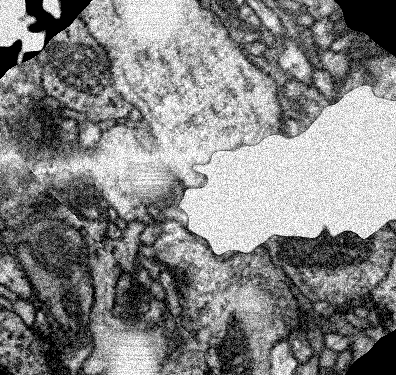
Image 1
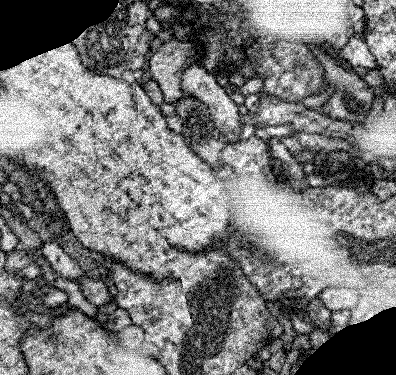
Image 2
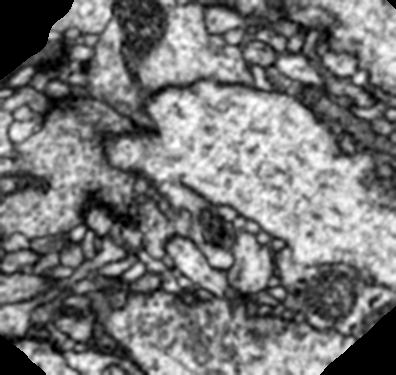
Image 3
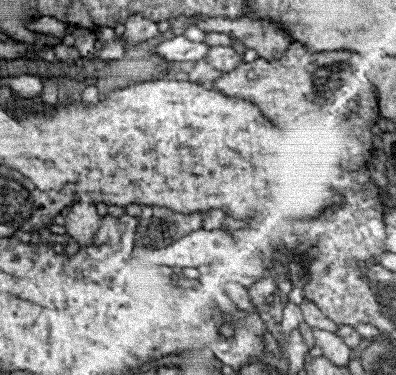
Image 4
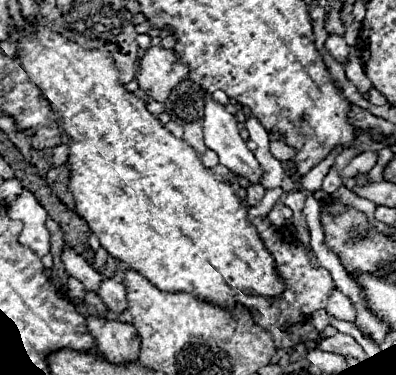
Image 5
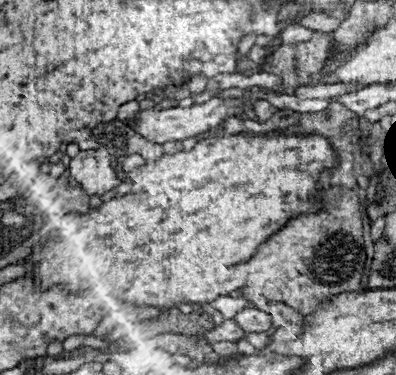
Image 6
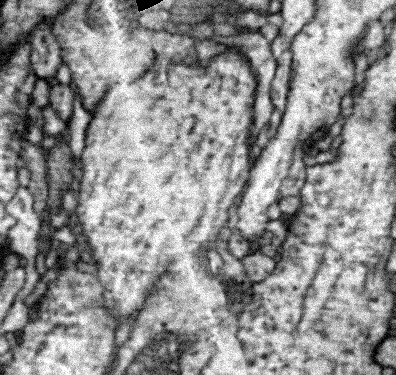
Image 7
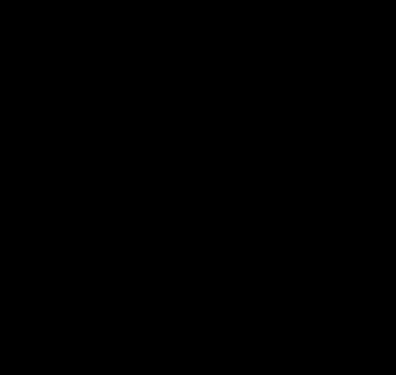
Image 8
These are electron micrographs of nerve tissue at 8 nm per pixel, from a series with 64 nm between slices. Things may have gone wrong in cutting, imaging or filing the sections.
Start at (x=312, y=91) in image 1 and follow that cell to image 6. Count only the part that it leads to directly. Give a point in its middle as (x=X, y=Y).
(x=249, y=320)

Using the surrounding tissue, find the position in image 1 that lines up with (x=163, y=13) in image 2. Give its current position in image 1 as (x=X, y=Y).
(x=69, y=124)

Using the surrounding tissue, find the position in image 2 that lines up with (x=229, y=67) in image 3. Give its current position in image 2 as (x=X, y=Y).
(x=132, y=292)

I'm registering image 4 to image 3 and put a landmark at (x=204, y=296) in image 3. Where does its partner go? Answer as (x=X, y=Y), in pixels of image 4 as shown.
(x=164, y=273)

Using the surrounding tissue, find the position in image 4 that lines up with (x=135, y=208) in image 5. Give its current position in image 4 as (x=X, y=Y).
(x=177, y=130)

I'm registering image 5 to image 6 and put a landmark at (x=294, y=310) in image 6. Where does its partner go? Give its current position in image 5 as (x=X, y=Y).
(x=140, y=359)

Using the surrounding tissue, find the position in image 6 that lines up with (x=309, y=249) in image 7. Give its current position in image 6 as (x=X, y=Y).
(x=151, y=67)

